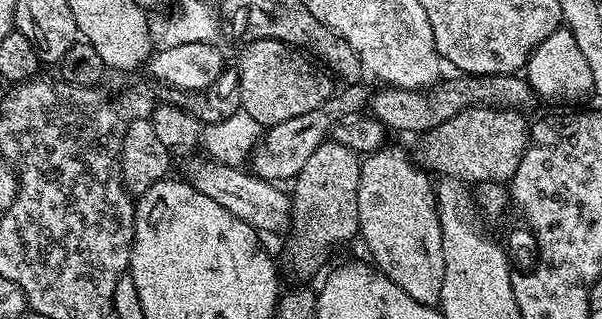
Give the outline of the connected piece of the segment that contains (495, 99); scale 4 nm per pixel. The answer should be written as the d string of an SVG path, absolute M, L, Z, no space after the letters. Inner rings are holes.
M521 74L513 75L467 75L447 78L425 91L409 91L403 87L387 86L369 96L368 111L391 132L418 131L425 133L436 125L448 121L457 111L466 107L513 107L526 109L532 98L532 90Z

